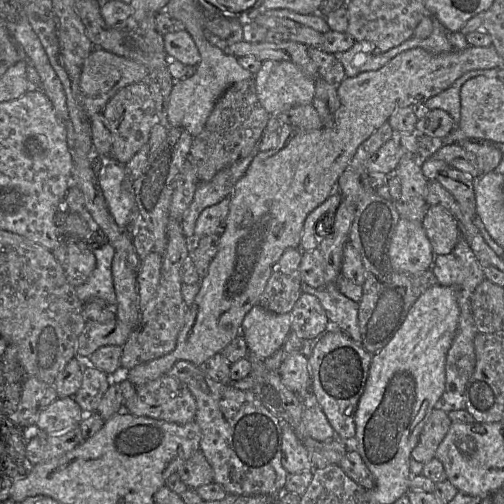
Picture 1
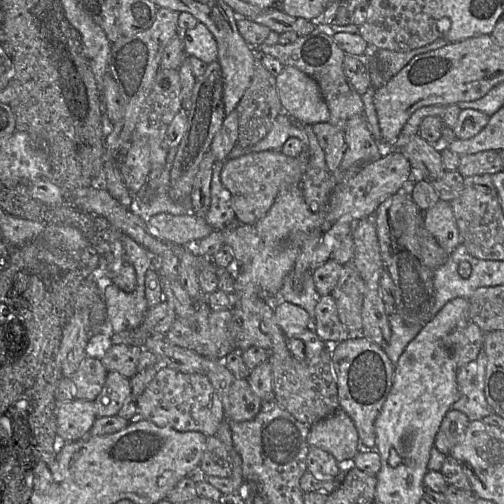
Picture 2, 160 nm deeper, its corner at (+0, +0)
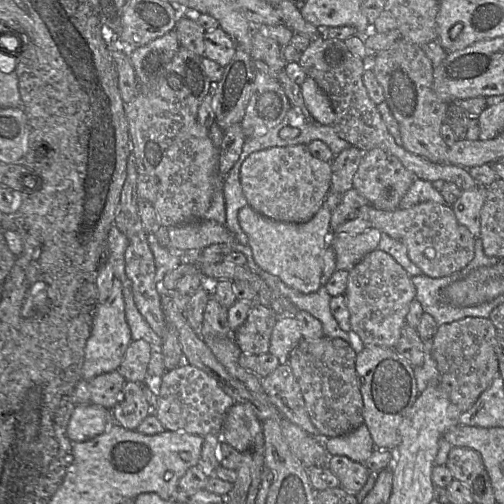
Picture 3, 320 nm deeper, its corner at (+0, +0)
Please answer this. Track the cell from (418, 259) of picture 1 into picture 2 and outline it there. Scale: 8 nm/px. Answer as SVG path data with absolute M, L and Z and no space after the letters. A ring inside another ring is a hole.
M439 201L423 211L423 226L449 254L462 245L451 202Z

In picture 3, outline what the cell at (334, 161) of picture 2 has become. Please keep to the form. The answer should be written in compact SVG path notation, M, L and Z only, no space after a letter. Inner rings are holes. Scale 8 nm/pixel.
M351 145L334 156L330 163L332 191L342 195L354 188L353 177L358 170L363 153L362 150Z

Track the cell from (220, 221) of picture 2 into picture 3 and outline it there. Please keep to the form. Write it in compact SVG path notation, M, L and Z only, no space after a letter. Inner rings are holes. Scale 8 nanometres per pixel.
M236 162L224 176L221 191L224 198L226 226L234 234L236 241L248 245L248 237L240 226L239 211L248 205L240 183L240 167Z

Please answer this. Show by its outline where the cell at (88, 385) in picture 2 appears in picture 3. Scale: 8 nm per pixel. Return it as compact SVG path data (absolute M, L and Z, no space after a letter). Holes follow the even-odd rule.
M118 370L103 373L88 381L91 403L110 410L121 400L126 379Z

